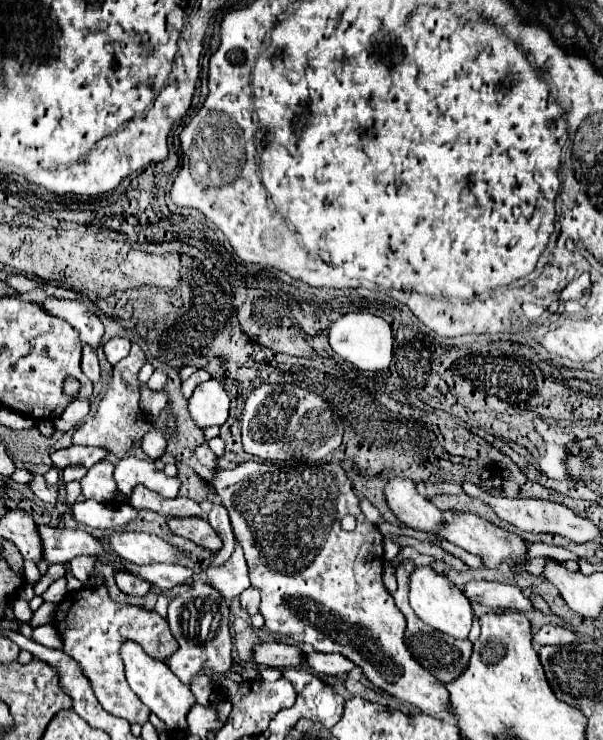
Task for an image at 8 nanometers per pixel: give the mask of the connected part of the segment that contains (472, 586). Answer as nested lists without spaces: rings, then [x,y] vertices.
[[[470,581],[466,585],[466,597],[472,603],[488,605],[494,611],[510,611],[516,609],[520,613],[536,611],[532,601],[520,593],[518,587],[506,583],[492,583],[492,581]]]

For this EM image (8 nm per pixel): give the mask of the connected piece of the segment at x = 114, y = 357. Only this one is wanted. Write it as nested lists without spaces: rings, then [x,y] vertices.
[[[114,337],[114,339],[110,339],[110,341],[106,341],[106,343],[102,345],[102,351],[104,351],[108,363],[110,363],[110,365],[116,365],[120,359],[124,359],[124,357],[128,355],[128,351],[130,351],[130,341],[124,339],[124,337]]]

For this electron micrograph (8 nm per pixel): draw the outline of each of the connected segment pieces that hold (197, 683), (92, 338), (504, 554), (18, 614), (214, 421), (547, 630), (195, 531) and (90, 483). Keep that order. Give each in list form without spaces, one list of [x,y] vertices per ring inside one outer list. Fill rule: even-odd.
[[[198,675],[198,679],[194,679],[194,683],[190,683],[190,689],[192,689],[192,693],[194,693],[194,697],[196,697],[196,701],[200,703],[200,705],[208,705],[208,697],[210,697],[210,683],[214,681],[214,677],[210,675],[210,677],[204,677],[204,675]]]
[[[46,297],[44,301],[38,301],[38,305],[40,305],[46,313],[68,321],[68,323],[80,333],[80,341],[86,341],[86,343],[92,345],[94,349],[102,345],[104,325],[102,325],[100,317],[98,317],[92,309],[88,309],[84,303],[70,301],[70,299]]]
[[[452,511],[452,513],[446,513],[446,517],[448,517],[446,523],[442,523],[442,527],[438,527],[438,535],[448,539],[454,545],[466,549],[468,553],[480,555],[488,567],[500,567],[500,565],[512,567],[512,565],[518,565],[528,559],[526,557],[528,545],[522,541],[520,535],[500,529],[494,523],[488,523],[486,519],[482,519],[474,513],[466,513],[466,511]]]
[[[18,599],[18,601],[14,603],[14,617],[20,619],[20,621],[30,621],[32,611],[30,611],[30,607],[28,607],[28,601]]]
[[[210,379],[196,387],[192,399],[188,401],[188,409],[200,429],[210,425],[224,425],[228,419],[230,397],[220,381]]]
[[[544,625],[532,635],[532,641],[536,641],[538,645],[568,645],[576,641],[576,633],[566,627]]]
[[[200,517],[168,519],[168,527],[174,535],[186,537],[212,553],[218,553],[222,549],[222,539],[214,533],[214,529],[210,527],[210,523],[206,523],[206,519],[200,519]]]
[[[108,459],[92,465],[88,469],[86,477],[80,481],[82,483],[82,495],[86,499],[94,499],[98,503],[114,501],[118,487],[116,487],[112,473],[114,473],[114,465]]]

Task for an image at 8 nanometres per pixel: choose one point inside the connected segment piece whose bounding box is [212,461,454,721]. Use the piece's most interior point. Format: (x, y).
(320, 585)

